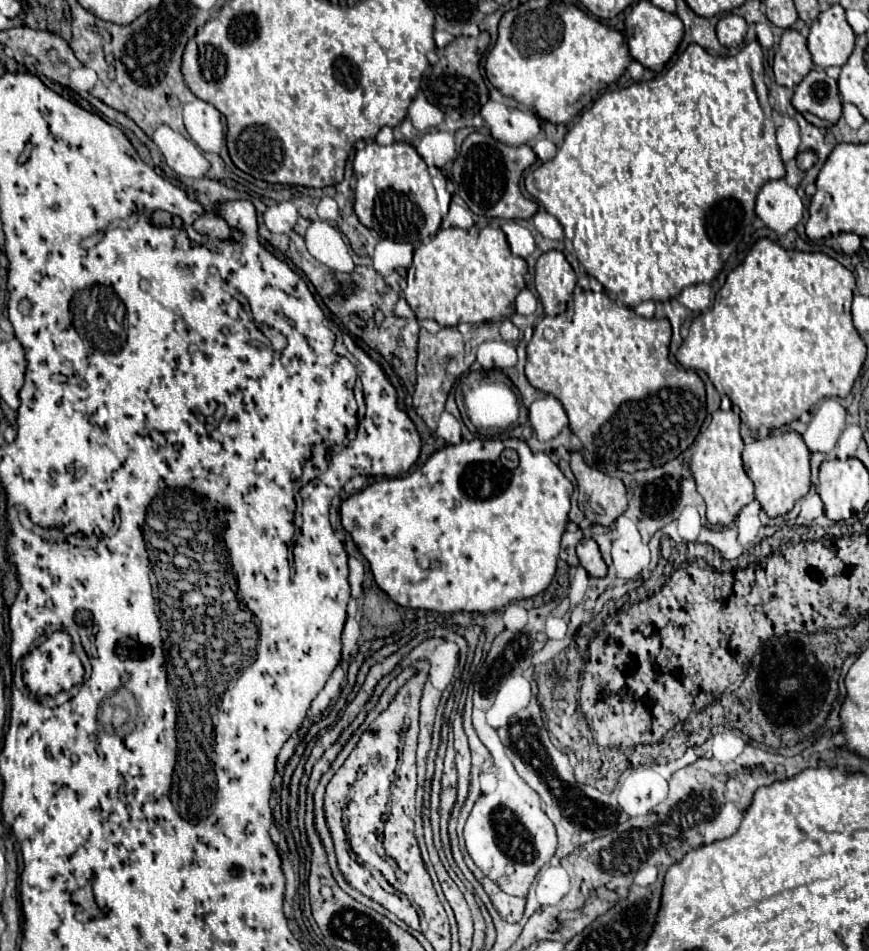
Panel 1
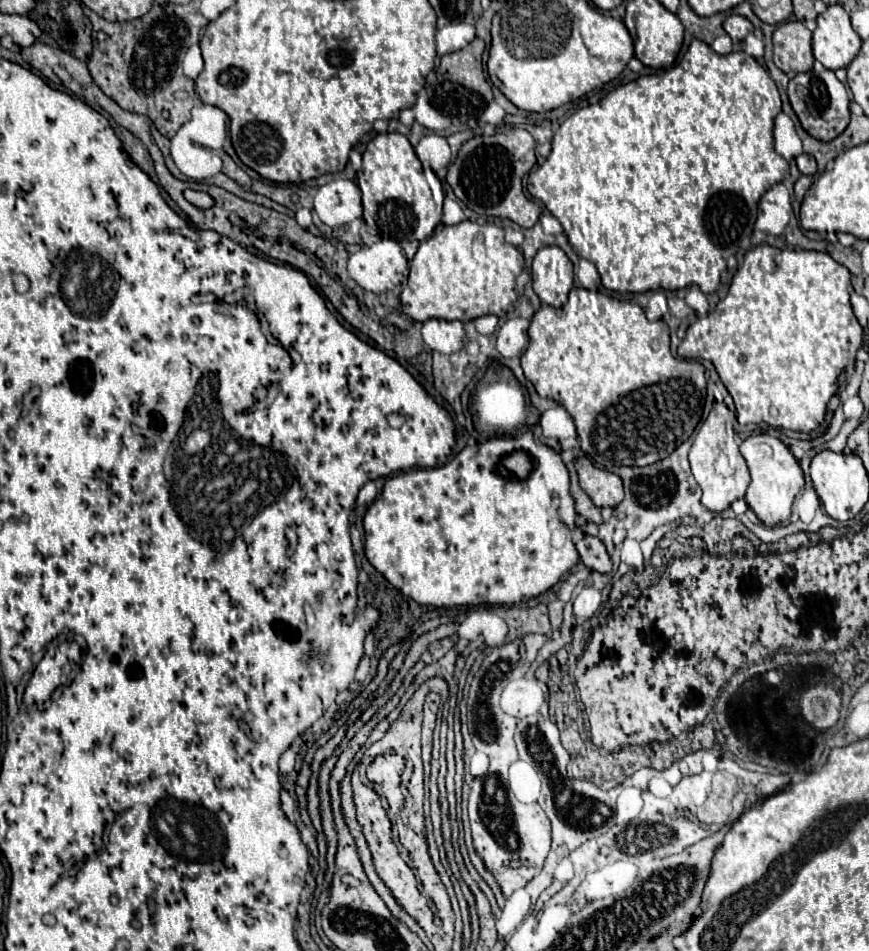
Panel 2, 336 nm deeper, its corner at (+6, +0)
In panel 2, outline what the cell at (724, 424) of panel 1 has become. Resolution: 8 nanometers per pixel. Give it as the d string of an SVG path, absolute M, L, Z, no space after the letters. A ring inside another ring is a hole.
M715 403L709 417L700 423L695 439L693 439L693 447L689 451L693 477L703 489L701 503L709 511L715 511L715 513L725 511L735 499L741 499L749 485L749 469L733 439L735 437L733 421L735 421L735 415L727 409L727 405Z

